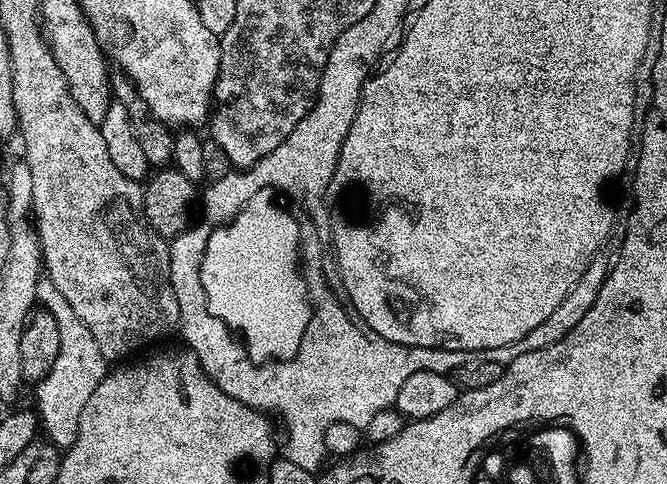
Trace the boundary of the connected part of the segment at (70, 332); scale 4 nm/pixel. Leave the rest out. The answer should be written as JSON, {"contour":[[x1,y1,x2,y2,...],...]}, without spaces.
{"contour":[[47,276,41,277,38,285,35,286,35,298,39,307,54,316,59,336,58,355,54,360,54,365,50,368,50,373,38,383,35,389,38,400,37,413,46,414,46,410,54,410,62,414,74,414,64,420,79,422,87,399,94,394,98,383,108,373,108,361,98,349,98,344,94,336,90,334,90,330,86,329,85,323,71,309,70,302,66,301,66,298,54,286,54,282]]}

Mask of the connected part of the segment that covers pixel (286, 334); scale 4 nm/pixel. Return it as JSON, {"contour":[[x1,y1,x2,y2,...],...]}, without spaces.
{"contour":[[265,190,254,194,240,213,222,224,210,234,206,242,206,254,202,258,200,277,202,290,206,294,208,314,213,321,221,320,233,328,244,339,243,351,253,362,275,362,289,360,298,354,302,334,312,317,312,301,308,298,308,287,304,281,300,259,301,221,291,216,284,208,272,201,273,193]]}

